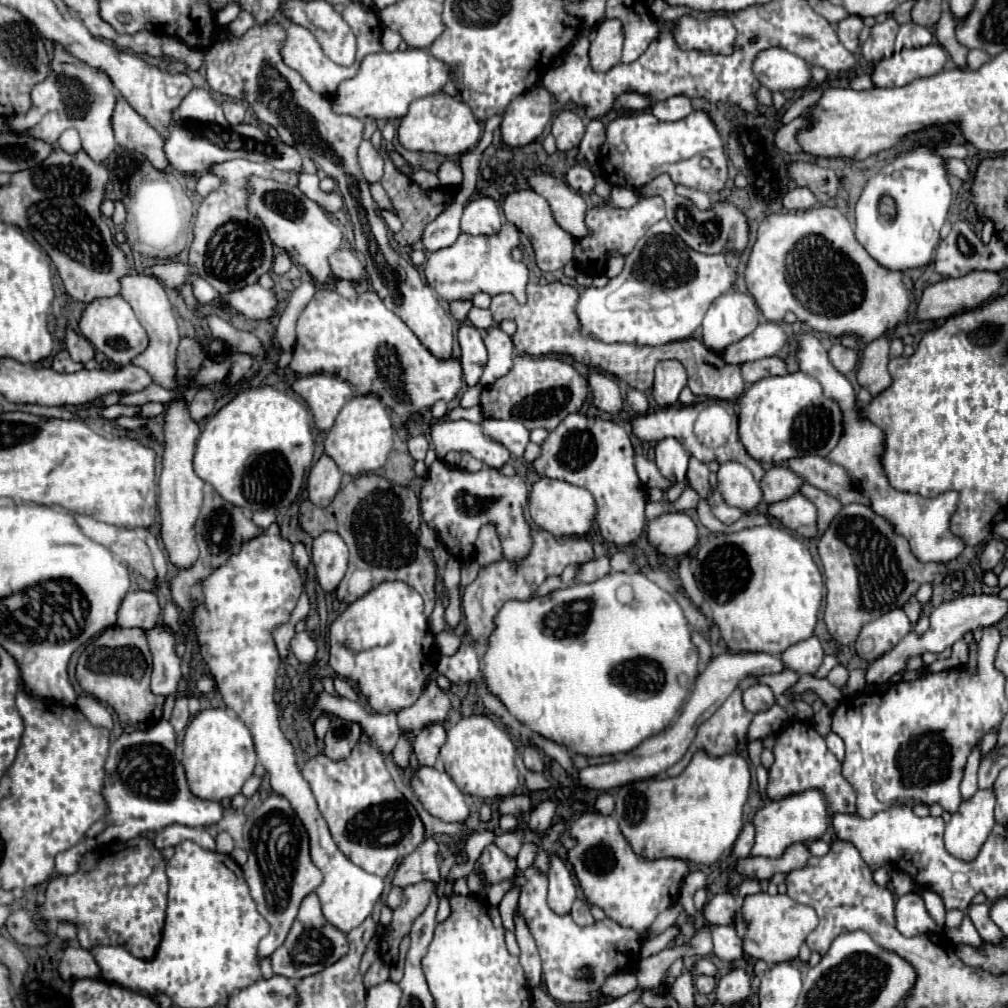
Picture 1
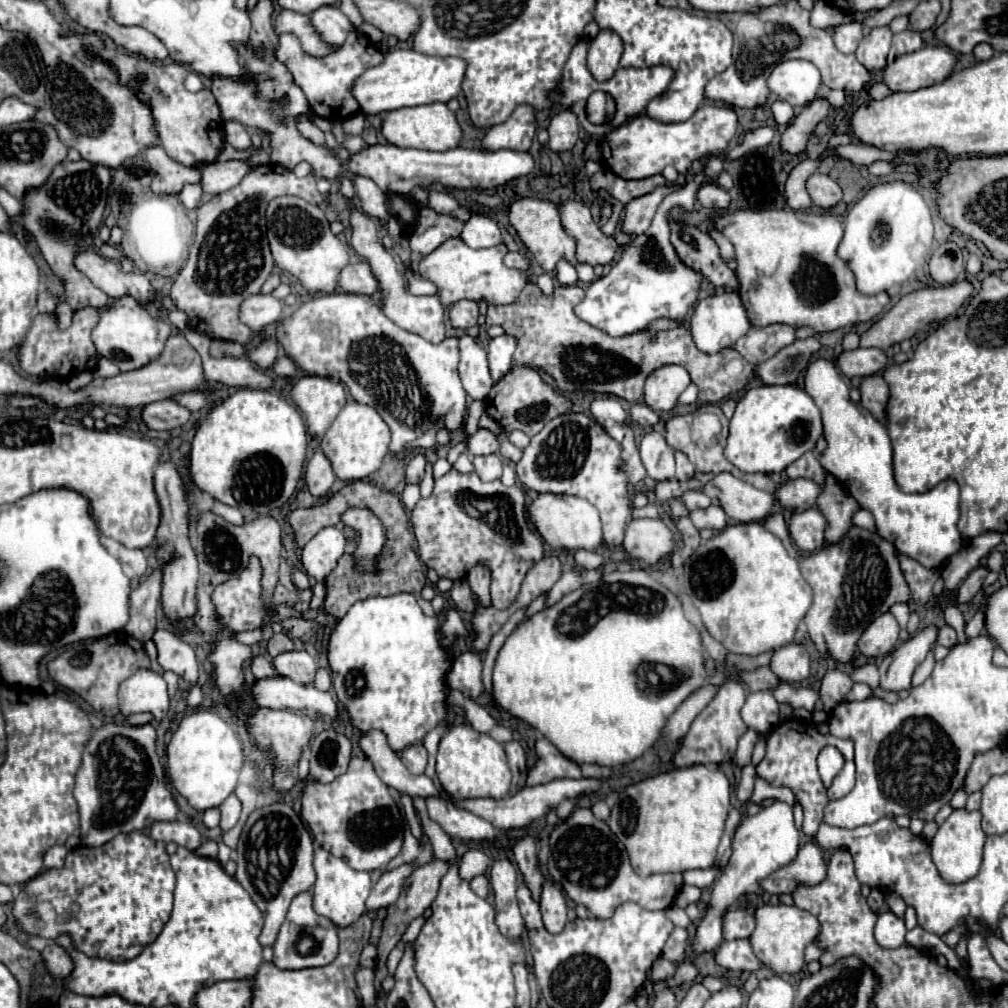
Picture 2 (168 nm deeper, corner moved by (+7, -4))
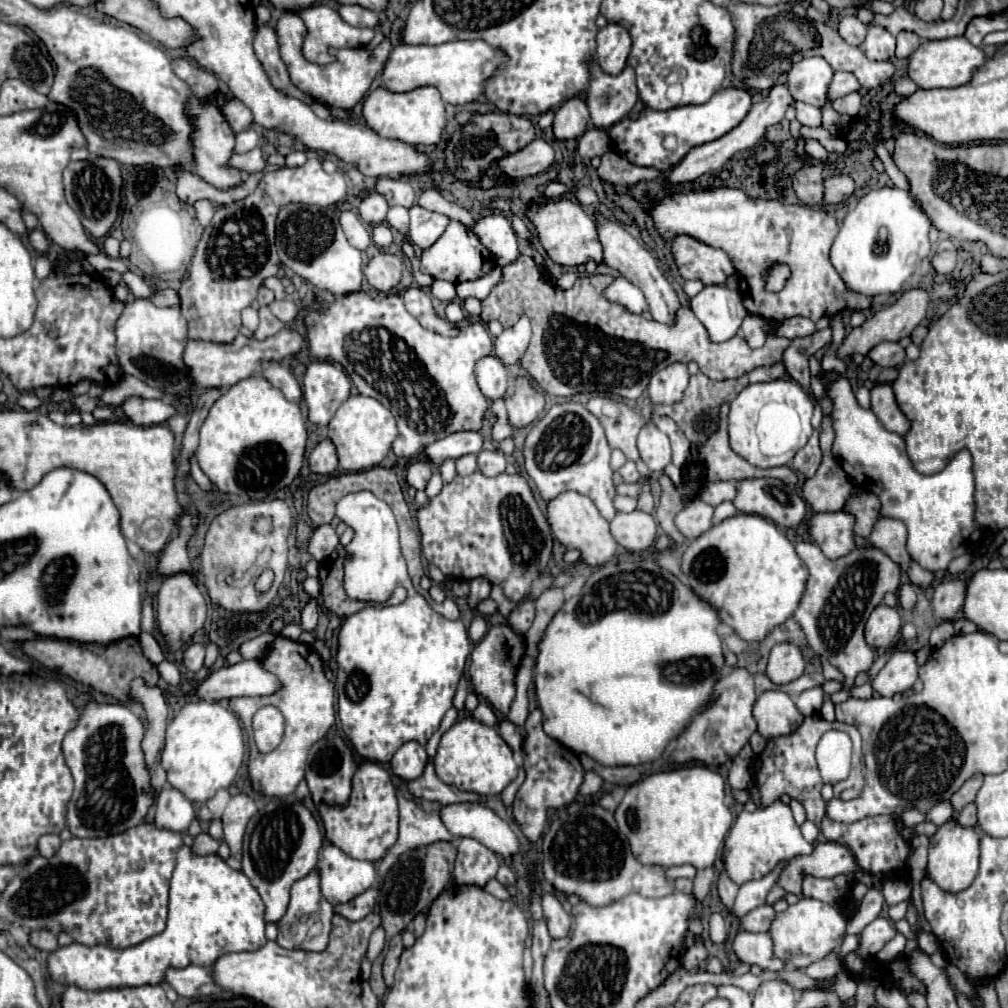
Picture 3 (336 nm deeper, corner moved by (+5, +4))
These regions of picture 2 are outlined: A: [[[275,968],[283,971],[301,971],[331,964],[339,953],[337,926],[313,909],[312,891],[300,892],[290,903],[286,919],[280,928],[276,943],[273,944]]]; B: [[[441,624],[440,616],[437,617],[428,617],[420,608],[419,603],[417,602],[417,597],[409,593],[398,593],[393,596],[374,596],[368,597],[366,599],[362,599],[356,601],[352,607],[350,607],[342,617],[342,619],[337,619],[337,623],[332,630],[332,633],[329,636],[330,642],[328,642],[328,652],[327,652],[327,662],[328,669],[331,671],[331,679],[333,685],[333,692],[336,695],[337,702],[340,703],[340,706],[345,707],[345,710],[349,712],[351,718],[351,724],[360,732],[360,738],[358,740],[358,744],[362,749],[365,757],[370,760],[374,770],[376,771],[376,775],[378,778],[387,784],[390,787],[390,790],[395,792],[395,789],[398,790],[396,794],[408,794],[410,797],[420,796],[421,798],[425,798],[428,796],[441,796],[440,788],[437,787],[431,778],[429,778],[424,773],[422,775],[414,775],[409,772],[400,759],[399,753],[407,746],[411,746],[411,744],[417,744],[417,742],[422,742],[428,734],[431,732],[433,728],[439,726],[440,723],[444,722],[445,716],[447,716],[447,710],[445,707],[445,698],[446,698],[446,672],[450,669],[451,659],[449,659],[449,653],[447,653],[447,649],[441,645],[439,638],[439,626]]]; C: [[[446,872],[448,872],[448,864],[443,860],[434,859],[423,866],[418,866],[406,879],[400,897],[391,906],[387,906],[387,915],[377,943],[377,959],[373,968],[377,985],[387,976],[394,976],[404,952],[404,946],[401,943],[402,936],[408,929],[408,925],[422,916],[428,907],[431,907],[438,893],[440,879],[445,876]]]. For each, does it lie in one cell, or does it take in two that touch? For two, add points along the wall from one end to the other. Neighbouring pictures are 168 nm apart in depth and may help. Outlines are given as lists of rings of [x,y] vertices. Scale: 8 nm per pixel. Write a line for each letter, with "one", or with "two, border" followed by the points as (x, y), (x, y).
A: one
B: two, border (360, 733), (373, 728), (381, 729), (386, 736), (387, 743), (398, 753)
C: two, border (400, 943), (386, 957), (386, 971), (388, 975)

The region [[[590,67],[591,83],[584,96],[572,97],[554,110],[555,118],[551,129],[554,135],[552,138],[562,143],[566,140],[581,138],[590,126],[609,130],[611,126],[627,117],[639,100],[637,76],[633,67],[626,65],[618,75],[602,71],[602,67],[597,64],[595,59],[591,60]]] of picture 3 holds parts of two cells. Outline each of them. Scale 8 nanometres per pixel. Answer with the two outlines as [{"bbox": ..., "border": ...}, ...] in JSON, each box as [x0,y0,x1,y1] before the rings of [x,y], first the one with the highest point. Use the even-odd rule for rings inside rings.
[{"bbox":[584,59,639,130],"border":[[[595,59],[591,60],[591,83],[584,93],[593,127],[609,130],[627,117],[639,100],[635,69],[626,65],[618,75],[602,71]]]},{"bbox":[552,96,591,142],"border":[[[584,96],[572,97],[554,110],[552,138],[564,142],[581,138],[590,128],[591,117]]]}]

